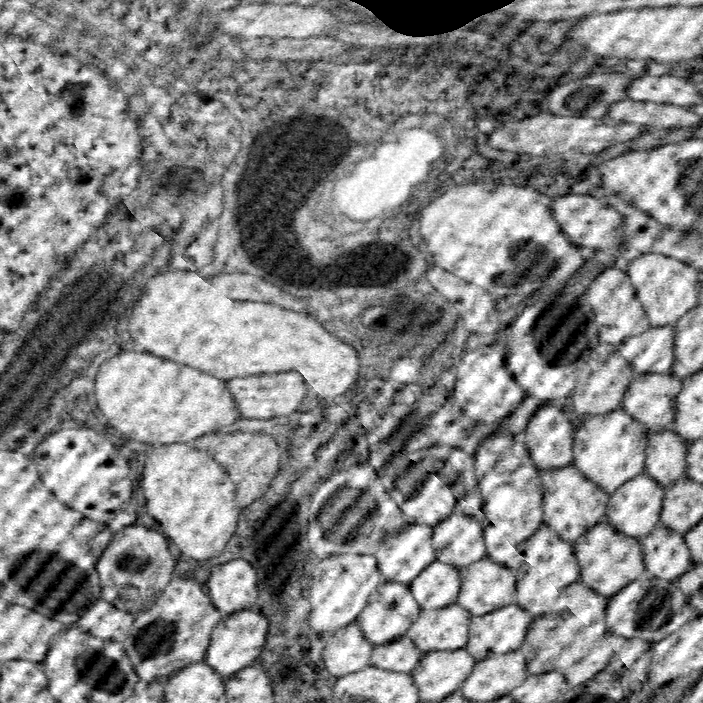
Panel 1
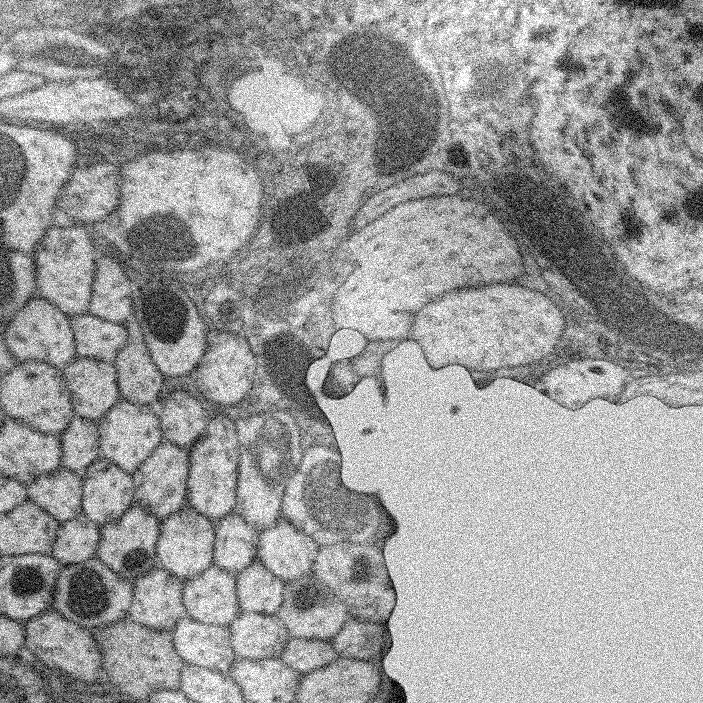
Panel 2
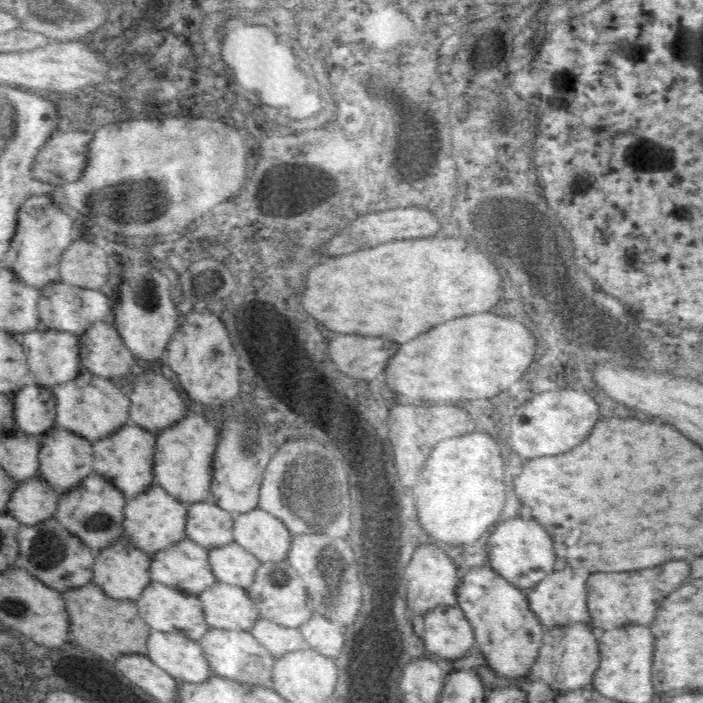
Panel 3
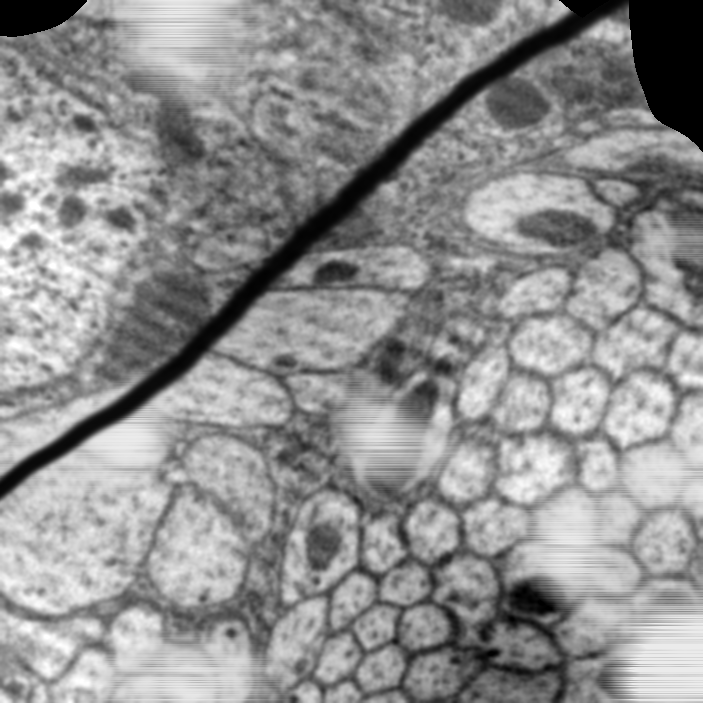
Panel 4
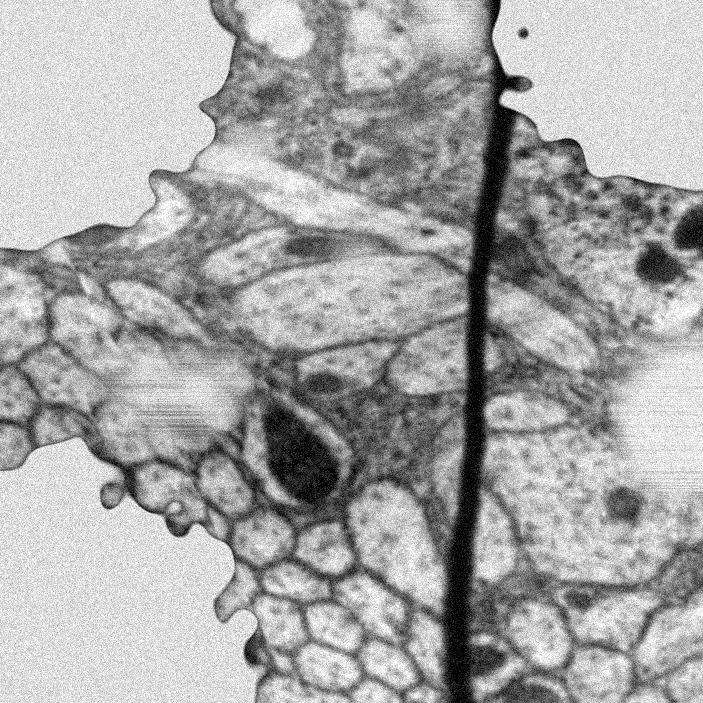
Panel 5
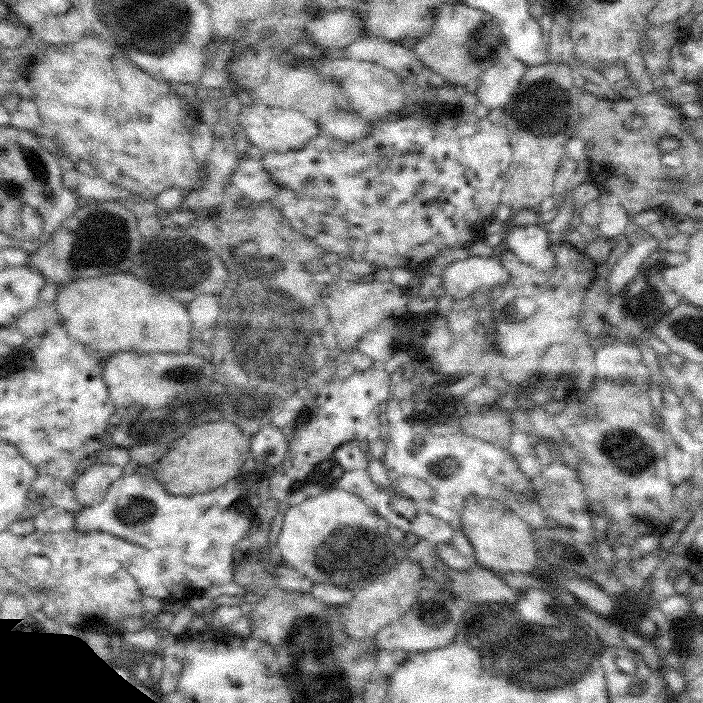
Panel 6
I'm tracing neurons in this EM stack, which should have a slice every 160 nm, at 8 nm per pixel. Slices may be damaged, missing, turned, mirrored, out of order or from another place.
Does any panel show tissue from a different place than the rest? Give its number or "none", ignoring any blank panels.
6

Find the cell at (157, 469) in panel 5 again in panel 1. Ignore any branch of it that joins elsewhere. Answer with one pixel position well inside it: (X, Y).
(608, 449)

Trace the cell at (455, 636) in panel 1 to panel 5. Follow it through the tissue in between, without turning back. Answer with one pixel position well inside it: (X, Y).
(323, 667)

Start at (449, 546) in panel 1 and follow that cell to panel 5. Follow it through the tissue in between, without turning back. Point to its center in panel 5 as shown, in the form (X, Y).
(290, 580)

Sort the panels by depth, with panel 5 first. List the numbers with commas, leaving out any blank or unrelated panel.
5, 4, 3, 2, 1

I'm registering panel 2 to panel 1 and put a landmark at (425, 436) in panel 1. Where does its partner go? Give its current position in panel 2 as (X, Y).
(283, 385)

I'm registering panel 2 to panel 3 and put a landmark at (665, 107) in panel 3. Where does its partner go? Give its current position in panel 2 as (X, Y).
(631, 57)

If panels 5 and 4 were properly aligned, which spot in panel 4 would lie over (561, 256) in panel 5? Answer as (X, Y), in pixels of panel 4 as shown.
(110, 319)

